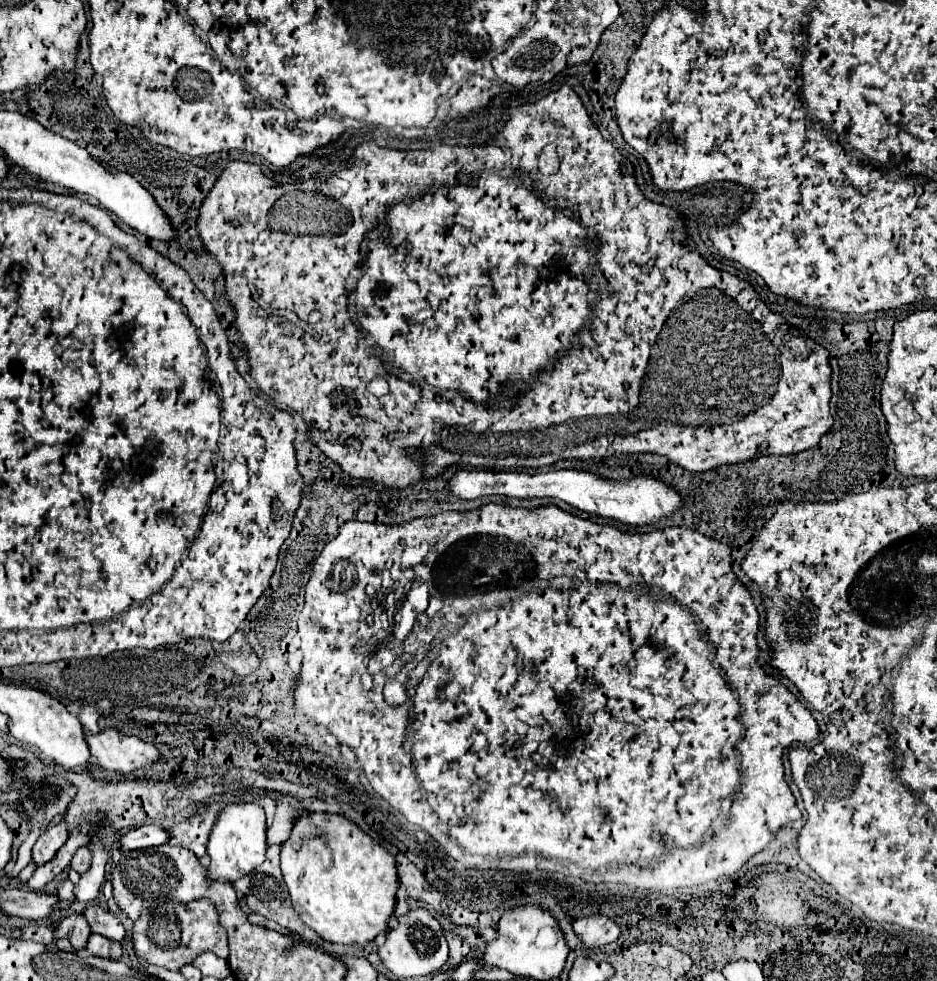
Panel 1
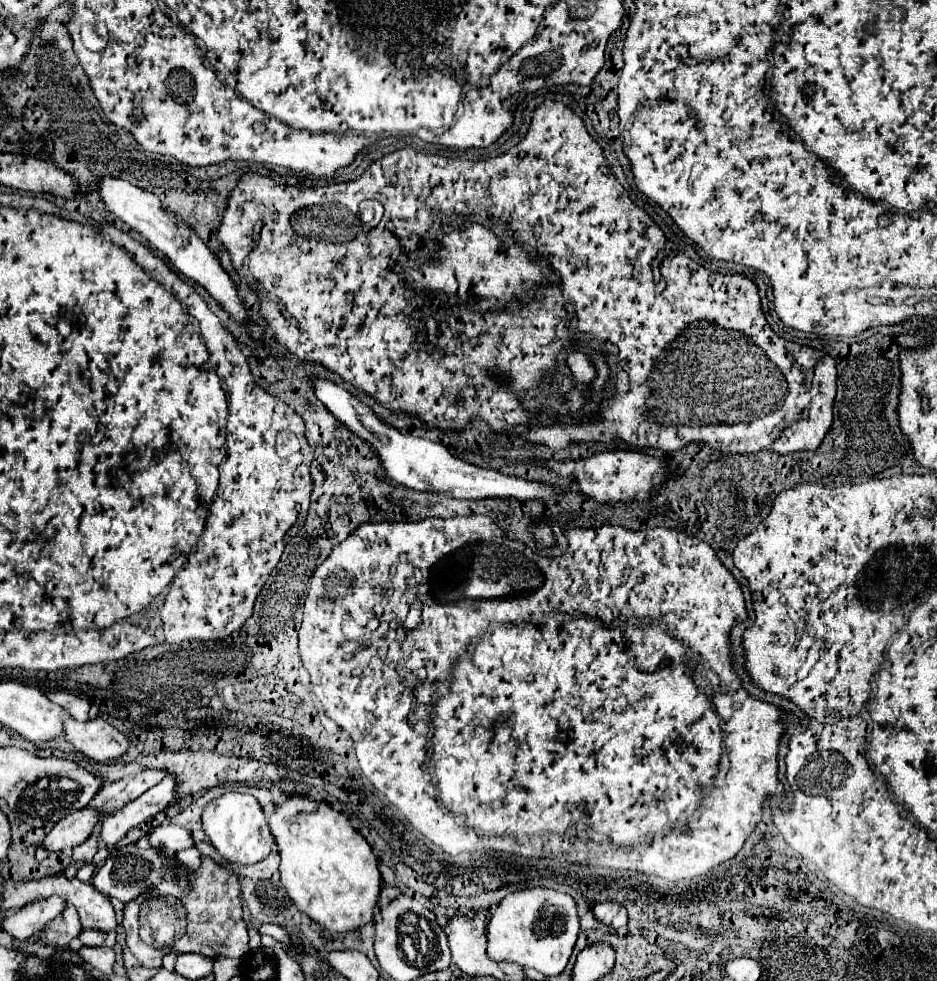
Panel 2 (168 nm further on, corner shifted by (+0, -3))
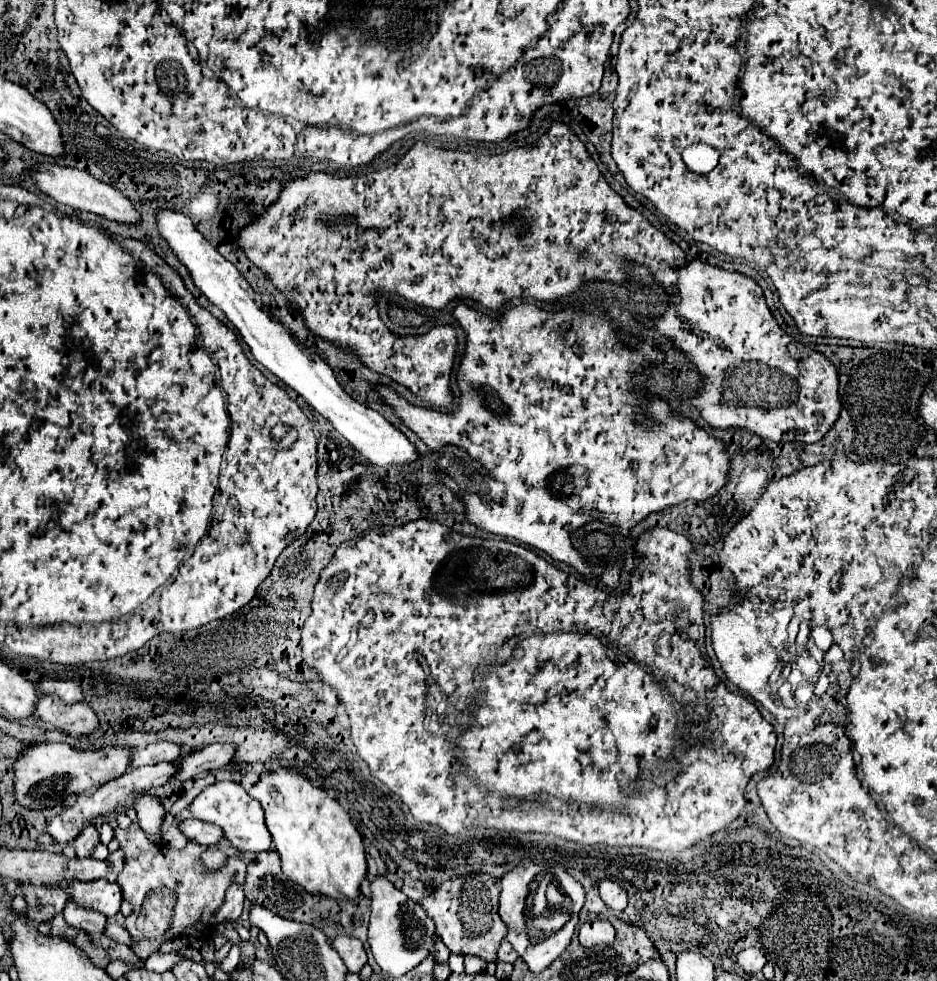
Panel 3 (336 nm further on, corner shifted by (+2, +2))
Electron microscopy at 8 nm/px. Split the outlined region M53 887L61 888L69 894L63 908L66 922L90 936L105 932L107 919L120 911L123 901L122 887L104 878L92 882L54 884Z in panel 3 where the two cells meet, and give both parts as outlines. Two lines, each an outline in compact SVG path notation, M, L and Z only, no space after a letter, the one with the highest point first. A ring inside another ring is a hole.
M104 878L92 882L74 881L70 884L54 884L53 887L65 890L66 894L73 897L78 904L102 913L103 916L107 916L107 919L120 911L123 901L122 887Z
M69 897L63 908L63 916L66 922L74 928L86 932L88 935L98 936L105 932L107 928L107 916L102 913L86 908L85 905L78 904L73 897Z

